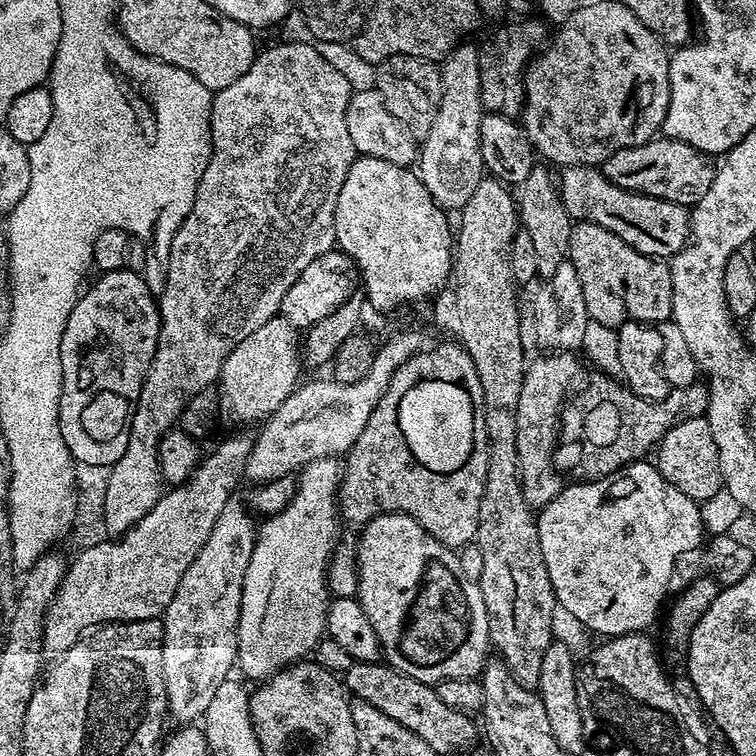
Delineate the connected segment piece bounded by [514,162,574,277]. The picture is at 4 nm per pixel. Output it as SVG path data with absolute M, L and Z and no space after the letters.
M533 163L530 174L526 174L524 181L514 188L519 223L522 225L522 231L530 234L530 239L534 242L534 254L542 258L542 272L545 277L554 274L554 270L558 270L558 266L568 260L570 234L574 227L572 217L560 201L557 177L554 172L552 176L551 171L553 172L553 169L547 163Z

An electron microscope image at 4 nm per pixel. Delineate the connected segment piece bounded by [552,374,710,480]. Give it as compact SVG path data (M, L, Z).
M603 374L593 375L588 385L560 409L558 443L552 462L561 474L573 472L576 478L600 480L612 472L619 472L627 464L645 459L659 445L660 439L671 428L678 426L678 422L698 418L708 410L710 389L704 382L672 388L670 394L661 400L647 400L619 379Z

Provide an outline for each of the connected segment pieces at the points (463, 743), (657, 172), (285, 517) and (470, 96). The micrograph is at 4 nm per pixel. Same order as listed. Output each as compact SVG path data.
M353 663L343 673L342 683L356 700L369 704L374 710L385 712L394 722L406 726L406 730L416 732L426 746L430 746L437 754L444 752L460 752L463 748L472 748L478 736L478 724L467 712L459 712L438 698L435 687L418 682L414 678L404 676L389 668L387 663L374 664Z
M653 138L642 146L630 146L610 154L602 165L604 177L614 186L622 186L631 192L641 192L654 198L669 200L675 204L694 206L706 195L706 190L716 177L709 153L700 152L681 140Z
M332 458L315 460L309 464L305 464L296 480L296 493L294 494L294 498L288 503L286 510L282 510L277 516L267 517L263 521L264 524L261 523L259 525L256 533L254 554L250 554L250 562L246 566L246 578L242 582L242 606L240 607L240 617L238 618L238 626L236 627L236 664L238 665L238 672L240 668L241 674L239 673L239 675L245 681L266 681L284 668L303 661L307 657L304 656L307 652L308 655L315 653L317 644L320 643L322 637L325 635L326 617L330 605L330 585L328 583L327 571L328 565L338 547L338 541L336 541L336 524L338 525L338 489L340 487L341 471L341 465Z
M468 43L457 44L439 65L442 98L428 135L418 148L418 175L422 186L426 186L436 205L445 210L464 208L486 176L480 149L480 123L486 114L480 100L480 54L475 43Z

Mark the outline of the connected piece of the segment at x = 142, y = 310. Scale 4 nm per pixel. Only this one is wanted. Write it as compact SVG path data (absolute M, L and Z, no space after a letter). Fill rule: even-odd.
M125 267L119 268L116 272L106 272L95 277L97 280L92 285L89 283L83 289L82 295L76 301L74 310L70 310L70 318L66 318L66 330L62 330L62 346L60 347L60 357L62 358L62 394L60 395L60 429L62 438L70 450L73 461L77 465L85 464L88 468L101 468L107 470L122 458L126 450L128 441L128 431L132 421L132 410L135 408L140 391L144 385L146 374L150 370L150 362L154 358L154 350L158 346L158 334L160 333L160 309L157 297L153 296L152 291L144 280L143 275L128 272Z

